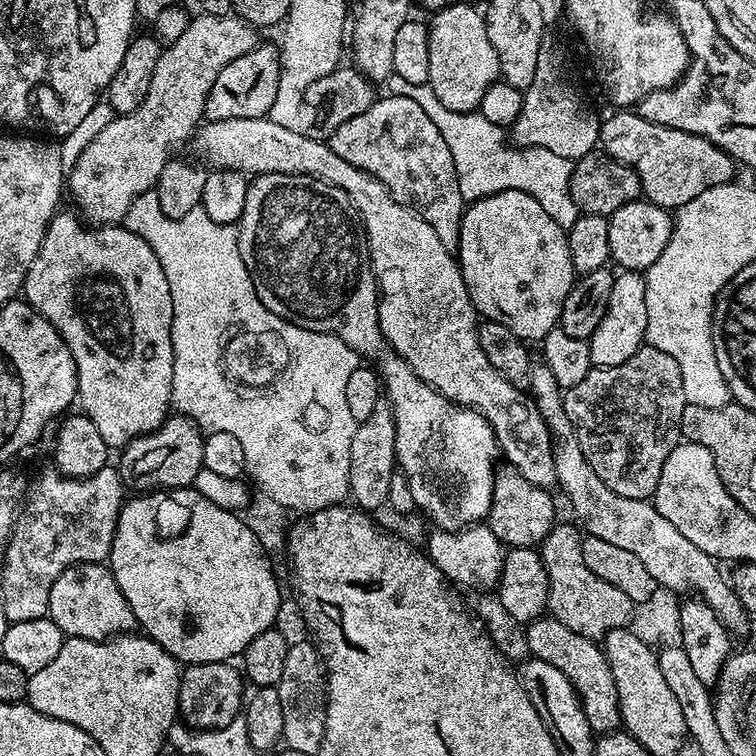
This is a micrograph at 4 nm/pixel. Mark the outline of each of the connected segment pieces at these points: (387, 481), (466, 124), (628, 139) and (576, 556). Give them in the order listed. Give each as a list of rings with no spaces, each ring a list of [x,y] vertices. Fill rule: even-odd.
[[[381,398],[371,416],[357,425],[353,441],[350,442],[350,486],[348,489],[353,503],[367,512],[374,512],[374,509],[382,504],[385,505],[389,501],[388,494],[395,472],[395,420],[389,401]]]
[[[393,74],[388,77],[386,87],[391,95],[414,98],[414,102],[418,102],[418,106],[422,106],[422,110],[430,114],[430,122],[438,126],[438,134],[442,134],[442,138],[446,138],[446,146],[450,146],[454,170],[458,174],[458,190],[462,190],[464,201],[481,200],[502,190],[522,190],[542,202],[542,210],[546,210],[546,214],[550,214],[550,218],[554,218],[565,230],[571,228],[582,215],[570,194],[573,161],[562,158],[562,154],[554,154],[554,150],[503,144],[500,139],[506,136],[505,129],[494,126],[494,122],[489,122],[487,118],[482,118],[478,110],[451,112],[446,106],[442,106],[442,102],[438,102],[438,94],[434,94],[428,84],[406,82],[406,78]],[[456,140],[468,141],[459,148]]]
[[[616,110],[600,125],[599,147],[618,162],[636,169],[643,199],[667,210],[681,208],[690,198],[698,198],[710,186],[727,184],[733,179],[737,165],[731,156],[714,142],[701,136],[686,134],[654,122],[646,122],[632,110]]]
[[[575,523],[572,524],[553,524],[538,546],[540,561],[546,566],[548,575],[547,611],[558,622],[562,622],[562,626],[570,626],[574,634],[582,634],[600,642],[610,630],[631,625],[634,602],[626,598],[626,594],[622,594],[618,586],[602,582],[602,578],[598,578],[598,574],[594,574],[594,570],[590,570],[590,566],[582,562],[582,532]]]

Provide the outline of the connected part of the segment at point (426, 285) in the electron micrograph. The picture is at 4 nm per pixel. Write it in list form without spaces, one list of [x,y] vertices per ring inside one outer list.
[[[262,116],[201,123],[191,137],[191,144],[196,151],[195,159],[205,160],[200,162],[212,170],[229,168],[245,174],[307,174],[329,180],[334,186],[341,188],[352,199],[368,241],[368,257],[372,260],[372,272],[376,275],[376,286],[380,294],[380,332],[385,340],[411,366],[412,372],[432,390],[455,404],[480,412],[492,424],[499,451],[503,459],[508,459],[505,461],[511,467],[517,468],[527,480],[540,488],[551,489],[556,484],[556,453],[552,431],[536,409],[536,401],[531,395],[506,382],[506,378],[502,378],[502,374],[498,374],[498,370],[494,370],[494,366],[486,362],[486,354],[482,354],[482,346],[478,346],[478,313],[468,296],[468,288],[460,273],[457,257],[449,248],[442,246],[442,241],[438,239],[438,234],[434,234],[434,226],[430,226],[430,222],[426,222],[408,205],[399,204],[379,178],[350,166],[346,158],[338,158],[331,143],[294,133],[285,126],[278,126],[278,122]]]

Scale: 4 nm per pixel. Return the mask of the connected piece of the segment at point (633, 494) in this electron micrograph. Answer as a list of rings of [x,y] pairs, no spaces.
[[[651,346],[640,347],[618,366],[593,366],[578,386],[564,392],[566,418],[570,418],[570,426],[586,462],[590,462],[594,474],[598,474],[614,494],[635,500],[655,497],[658,478],[662,478],[662,462],[666,462],[670,450],[682,440],[680,423],[685,403],[682,370],[678,370],[678,362],[674,362],[670,354],[662,354],[662,350]]]

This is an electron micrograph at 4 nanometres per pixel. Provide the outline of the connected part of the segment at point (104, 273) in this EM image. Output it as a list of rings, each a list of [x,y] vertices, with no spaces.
[[[57,211],[42,246],[24,275],[23,299],[62,334],[76,358],[76,395],[83,415],[98,426],[102,442],[120,450],[134,438],[158,430],[170,415],[174,382],[172,299],[162,262],[144,238],[123,226],[89,226],[75,211]]]

